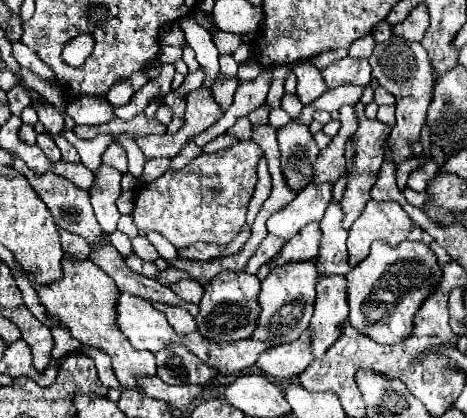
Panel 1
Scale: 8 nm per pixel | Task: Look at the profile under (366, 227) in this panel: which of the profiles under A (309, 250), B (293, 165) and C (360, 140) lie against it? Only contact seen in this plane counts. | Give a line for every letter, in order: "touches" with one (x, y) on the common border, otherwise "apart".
A: apart
B: apart
C: touches (359, 214)

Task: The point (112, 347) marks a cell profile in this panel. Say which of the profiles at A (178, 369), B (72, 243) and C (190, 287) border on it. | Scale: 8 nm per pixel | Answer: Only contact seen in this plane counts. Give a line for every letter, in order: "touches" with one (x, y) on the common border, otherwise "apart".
A: touches (155, 363)
B: touches (75, 256)
C: apart

